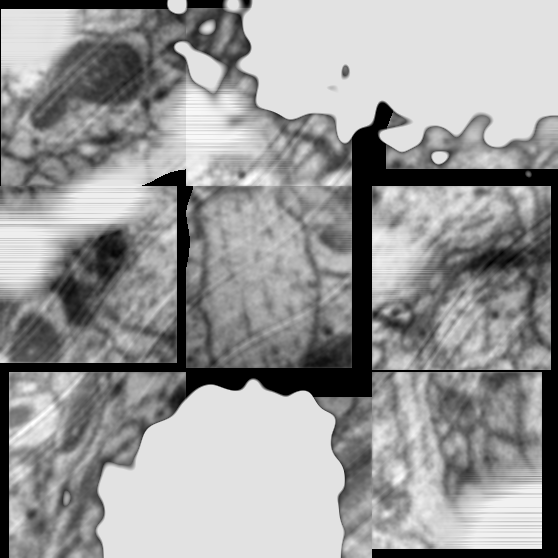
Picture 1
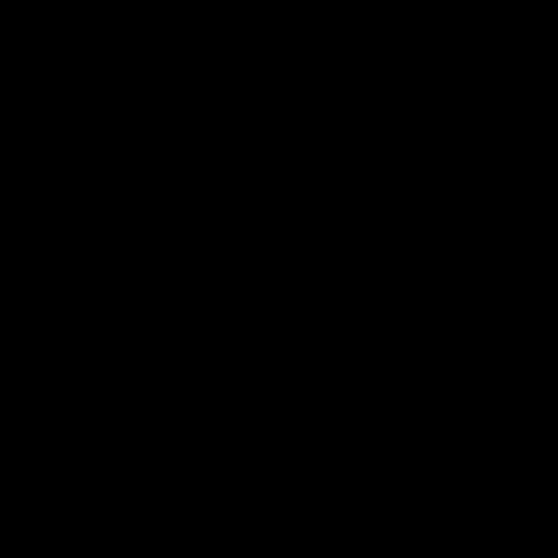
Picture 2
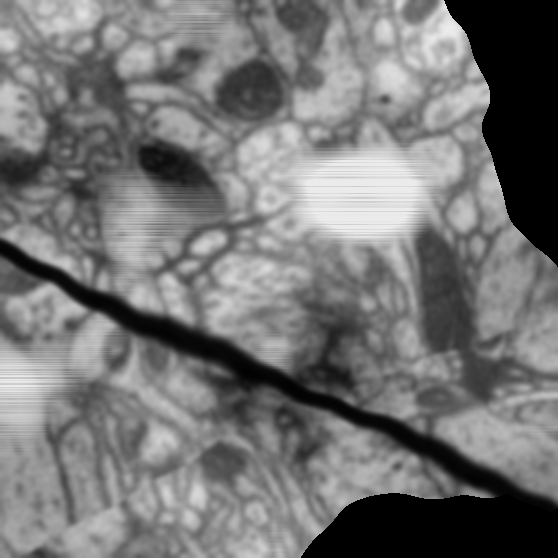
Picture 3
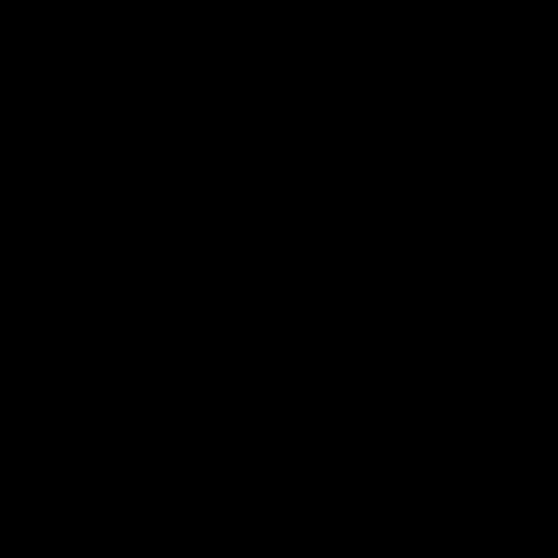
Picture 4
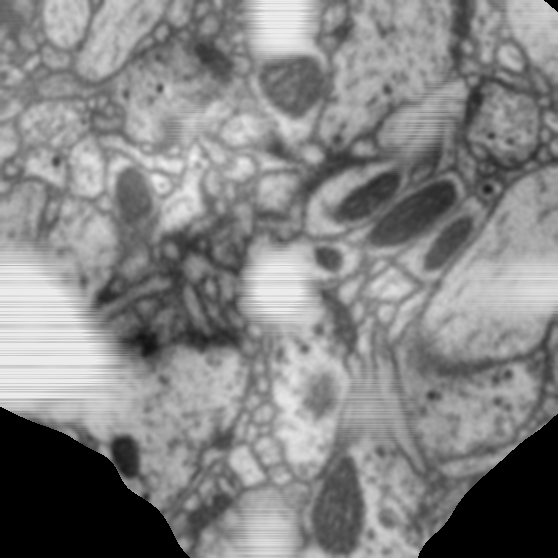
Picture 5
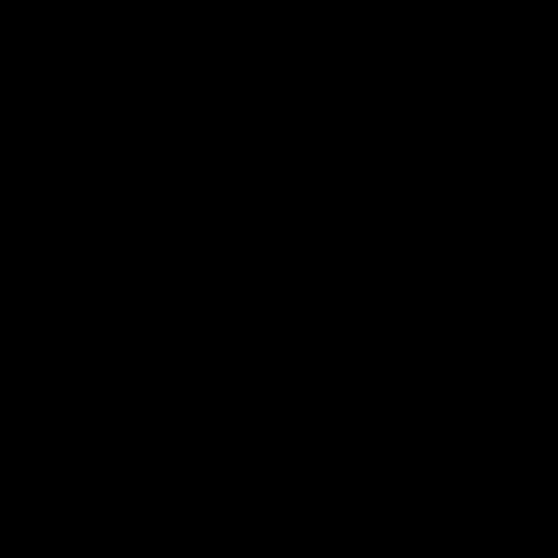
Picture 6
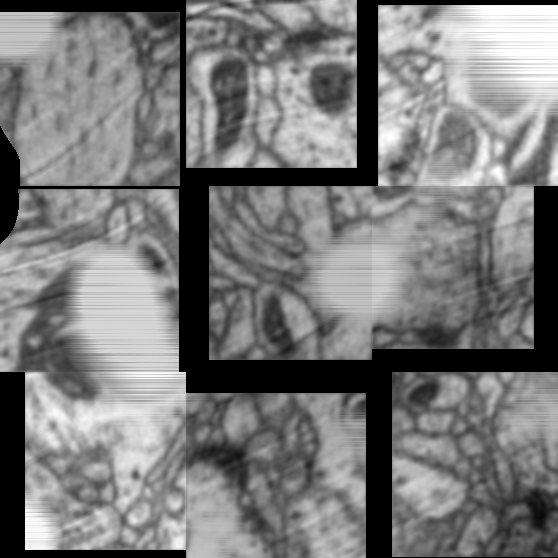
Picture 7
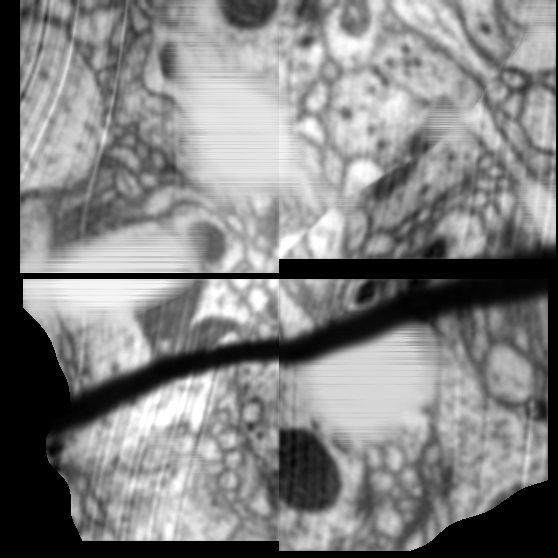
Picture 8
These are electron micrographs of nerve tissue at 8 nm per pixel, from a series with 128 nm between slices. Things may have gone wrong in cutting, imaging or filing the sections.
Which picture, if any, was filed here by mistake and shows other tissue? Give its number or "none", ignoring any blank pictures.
none

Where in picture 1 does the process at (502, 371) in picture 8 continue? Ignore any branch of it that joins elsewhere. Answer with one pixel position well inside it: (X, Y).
(185, 161)

